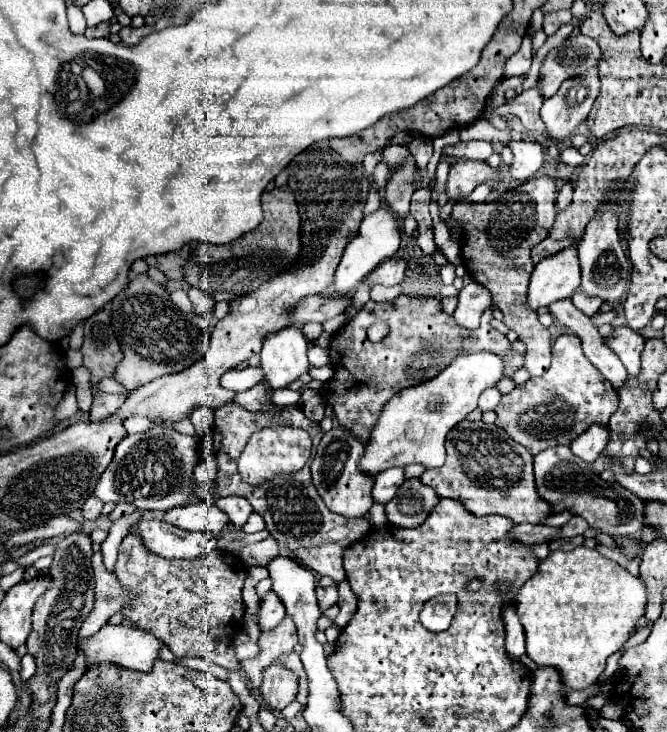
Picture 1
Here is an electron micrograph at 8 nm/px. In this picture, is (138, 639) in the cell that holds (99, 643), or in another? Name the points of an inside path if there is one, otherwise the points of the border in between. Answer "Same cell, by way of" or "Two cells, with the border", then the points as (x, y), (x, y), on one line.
Same cell, by way of (119, 643)

